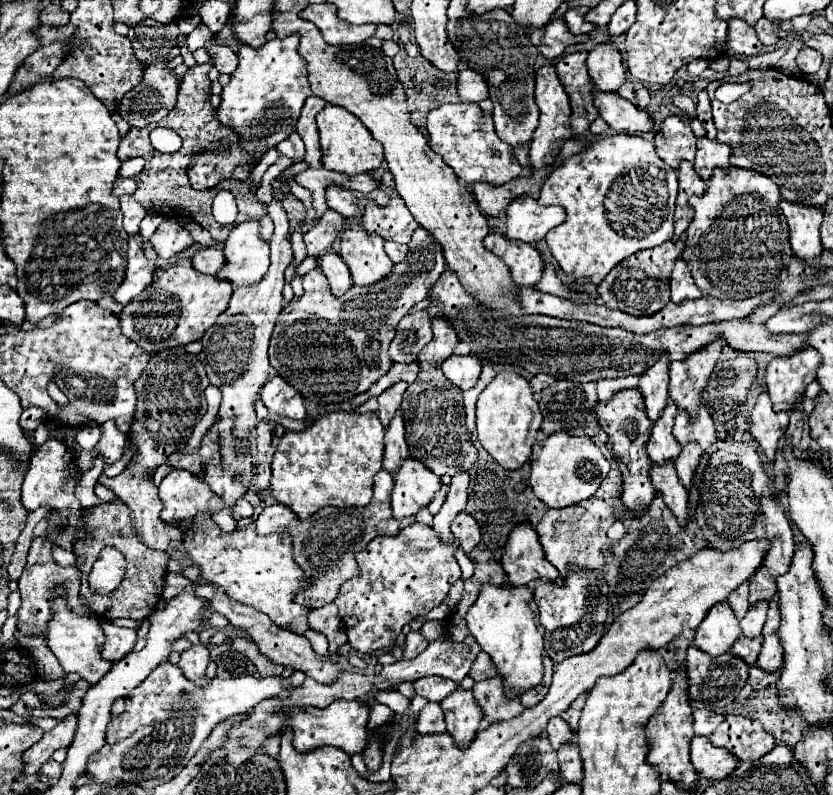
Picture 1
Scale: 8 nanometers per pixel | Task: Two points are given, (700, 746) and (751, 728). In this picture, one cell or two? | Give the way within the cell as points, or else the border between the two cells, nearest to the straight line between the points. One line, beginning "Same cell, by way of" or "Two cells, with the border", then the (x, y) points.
Two cells, with the border (710, 736), (711, 743), (714, 743), (717, 747), (722, 747), (723, 749), (730, 751), (735, 757), (737, 757), (737, 759), (739, 759), (740, 762)

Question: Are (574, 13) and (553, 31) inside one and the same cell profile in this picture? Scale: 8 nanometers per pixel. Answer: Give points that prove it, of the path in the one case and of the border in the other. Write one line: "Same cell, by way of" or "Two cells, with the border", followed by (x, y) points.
Two cells, with the border (563, 18), (563, 21), (566, 23), (566, 26), (569, 28), (569, 31), (571, 31), (571, 33), (574, 33), (575, 35), (588, 34)

